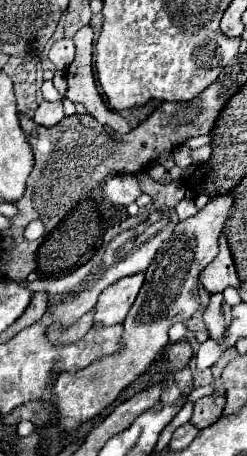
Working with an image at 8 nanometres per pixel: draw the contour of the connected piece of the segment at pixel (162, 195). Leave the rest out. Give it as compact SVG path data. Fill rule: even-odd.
M156 184L156 196L154 202L150 206L146 206L146 210L142 210L136 216L128 216L126 220L114 224L112 228L106 230L104 234L104 242L98 248L98 252L84 264L80 266L76 272L58 278L58 280L38 280L30 284L30 290L42 290L48 294L48 312L52 316L52 322L60 322L62 328L72 326L82 314L90 312L98 300L98 296L112 286L114 282L118 282L124 276L132 276L138 272L146 272L148 266L152 264L152 258L156 256L156 252L160 250L160 246L164 242L168 242L168 238L172 238L178 218L176 218L176 210L174 206L180 202L180 198L184 198L184 184Z

